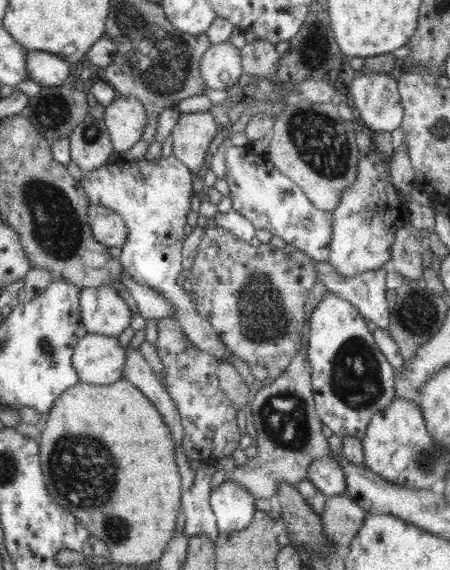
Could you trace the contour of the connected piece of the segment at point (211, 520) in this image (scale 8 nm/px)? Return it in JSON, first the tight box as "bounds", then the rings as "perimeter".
{"bounds":[180,465,220,543],"perimeter":[[[194,465],[195,478],[193,484],[183,490],[180,509],[184,512],[184,534],[186,536],[206,535],[212,543],[216,543],[220,531],[210,506],[210,481],[214,469]]]}

